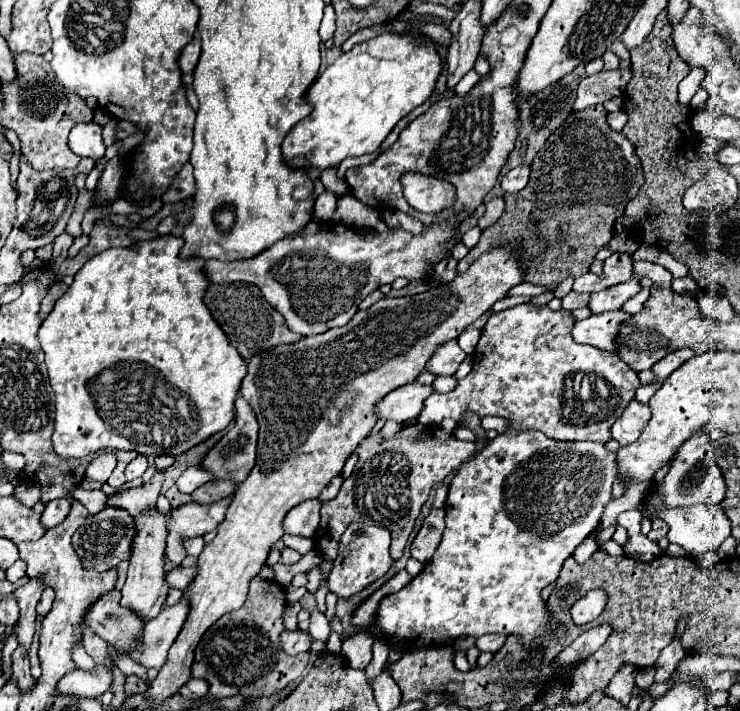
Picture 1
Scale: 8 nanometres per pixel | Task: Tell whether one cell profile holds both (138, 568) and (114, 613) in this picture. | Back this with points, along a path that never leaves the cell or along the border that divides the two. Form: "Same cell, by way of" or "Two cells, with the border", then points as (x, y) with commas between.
Two cells, with the border (121, 593), (121, 607), (126, 607), (127, 609), (130, 609), (135, 615), (138, 615), (144, 621), (144, 624)

